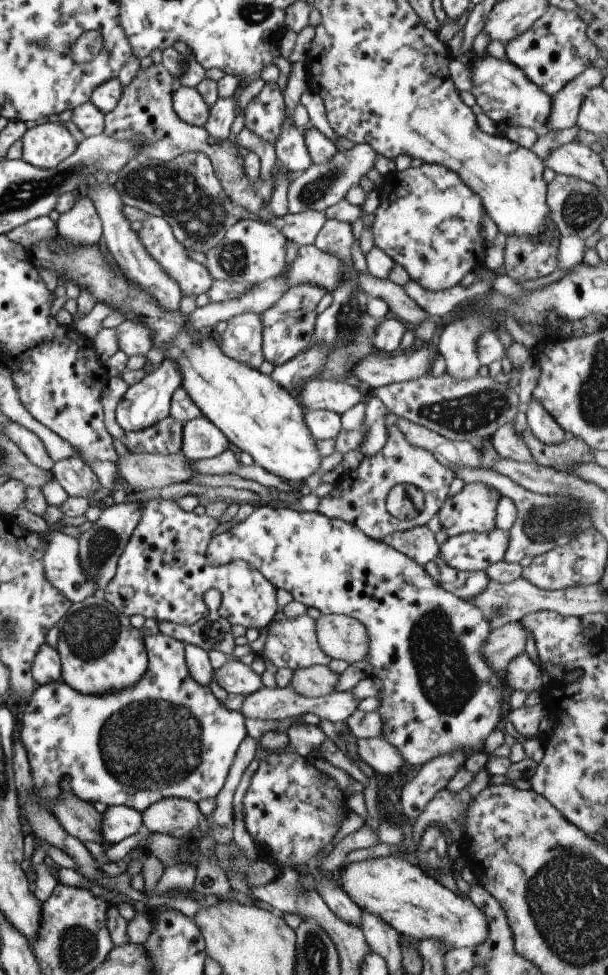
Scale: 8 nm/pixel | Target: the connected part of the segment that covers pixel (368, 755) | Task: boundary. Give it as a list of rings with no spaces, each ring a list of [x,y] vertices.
[[[382,737],[357,739],[360,759],[376,774],[391,775],[406,769],[403,757]]]

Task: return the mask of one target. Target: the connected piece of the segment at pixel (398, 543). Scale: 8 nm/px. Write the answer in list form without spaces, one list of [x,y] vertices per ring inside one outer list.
[[[421,525],[406,531],[395,531],[385,540],[391,548],[408,556],[419,566],[424,567],[434,561],[439,554],[439,545],[426,525]]]

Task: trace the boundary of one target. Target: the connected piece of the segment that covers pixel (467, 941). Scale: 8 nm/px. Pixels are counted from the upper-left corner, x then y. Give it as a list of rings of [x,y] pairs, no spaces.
[[[373,857],[342,867],[337,875],[346,895],[362,910],[378,916],[399,934],[422,941],[435,939],[448,949],[477,948],[494,933],[486,914],[469,900],[442,886],[421,866],[402,857]]]

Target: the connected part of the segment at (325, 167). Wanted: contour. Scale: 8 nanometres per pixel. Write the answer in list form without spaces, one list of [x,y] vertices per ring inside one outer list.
[[[358,143],[351,150],[337,150],[334,158],[328,163],[314,163],[311,168],[308,168],[308,171],[294,176],[289,182],[288,211],[291,214],[299,214],[306,210],[321,212],[340,202],[352,186],[359,185],[360,177],[374,167],[377,155],[368,144]]]

